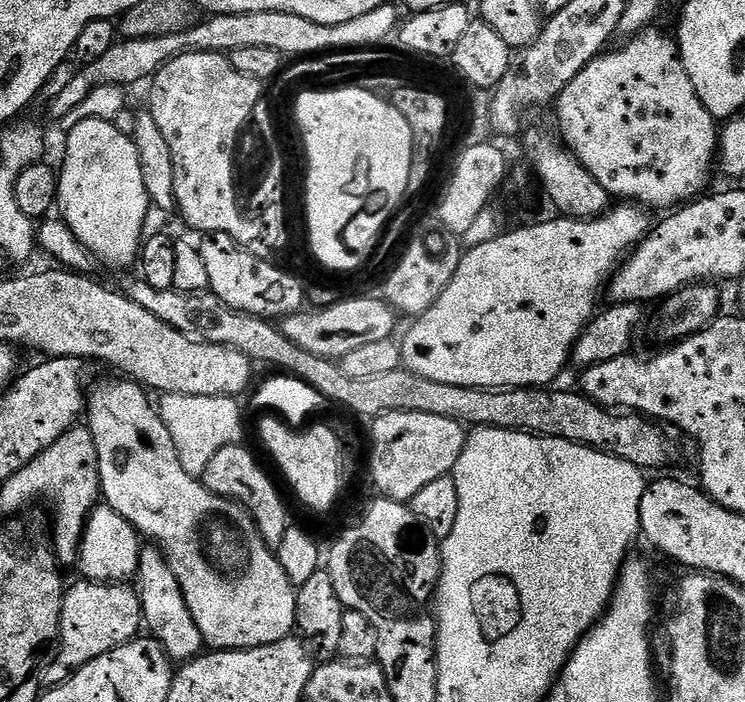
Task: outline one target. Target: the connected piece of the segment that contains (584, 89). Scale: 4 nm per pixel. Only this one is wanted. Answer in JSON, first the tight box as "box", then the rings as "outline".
{"box":[554,26,718,210],"outline":[[[648,26],[637,31],[621,48],[614,49],[615,47],[613,47],[611,50],[604,50],[600,55],[595,56],[581,72],[574,74],[572,81],[560,91],[560,95],[554,101],[554,107],[556,107],[556,114],[560,122],[560,130],[564,134],[564,136],[562,135],[563,143],[569,152],[578,157],[582,166],[586,166],[586,170],[590,174],[594,174],[594,178],[598,178],[598,182],[602,182],[609,197],[621,196],[619,198],[621,201],[635,202],[648,210],[653,210],[652,208],[672,210],[699,197],[707,189],[704,187],[707,186],[708,179],[712,176],[712,163],[715,165],[718,160],[718,120],[717,117],[710,114],[710,110],[706,110],[702,98],[698,98],[698,94],[694,90],[694,82],[690,82],[690,74],[686,74],[684,64],[680,61],[680,49],[675,39],[671,35],[663,36],[654,27],[656,26]]]}

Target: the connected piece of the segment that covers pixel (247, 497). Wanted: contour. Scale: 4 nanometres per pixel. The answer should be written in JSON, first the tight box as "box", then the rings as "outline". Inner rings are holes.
{"box":[203,446,290,546],"outline":[[[244,446],[220,448],[218,454],[206,466],[203,482],[209,490],[217,492],[219,496],[227,496],[229,500],[236,500],[254,518],[262,538],[273,546],[282,542],[286,530],[290,526],[288,508],[280,497],[278,489],[272,485],[272,480],[260,469],[260,464],[244,449]]]}

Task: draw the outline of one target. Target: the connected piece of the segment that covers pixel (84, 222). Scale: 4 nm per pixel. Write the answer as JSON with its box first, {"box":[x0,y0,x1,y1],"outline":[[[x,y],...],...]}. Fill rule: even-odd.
{"box":[58,120,150,268],"outline":[[[87,120],[86,122],[78,122],[78,126],[67,129],[66,135],[68,135],[68,145],[64,148],[64,169],[61,167],[58,172],[60,178],[60,195],[58,197],[59,215],[62,217],[64,223],[68,225],[68,229],[96,255],[97,261],[99,261],[101,265],[105,264],[108,268],[128,268],[132,264],[133,267],[133,265],[137,263],[140,246],[146,235],[144,223],[148,220],[148,208],[150,209],[146,185],[142,180],[139,150],[136,149],[133,137],[122,134],[120,130],[115,128],[113,121],[110,120]]]}

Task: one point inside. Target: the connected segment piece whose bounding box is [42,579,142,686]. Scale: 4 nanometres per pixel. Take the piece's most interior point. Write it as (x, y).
(96, 618)

